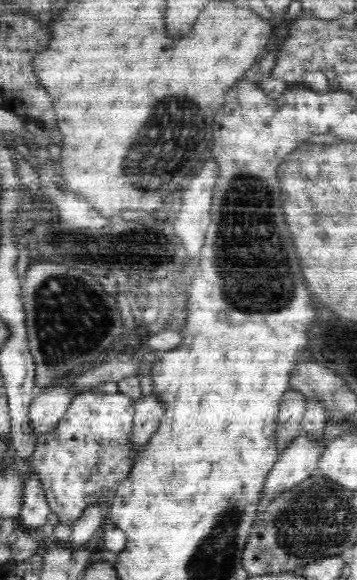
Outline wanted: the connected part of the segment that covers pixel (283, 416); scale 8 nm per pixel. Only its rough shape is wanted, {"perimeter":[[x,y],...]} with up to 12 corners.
{"perimeter":[[289,388],[279,402],[277,453],[302,432],[306,399]]}

